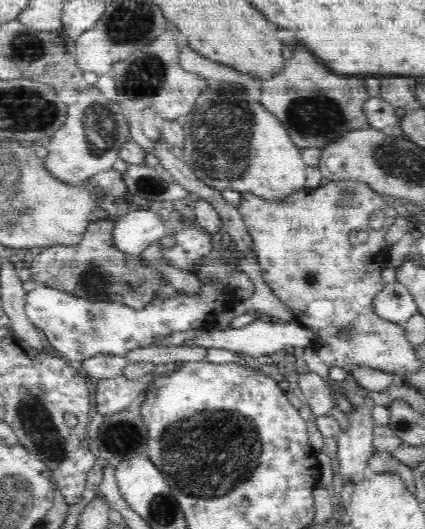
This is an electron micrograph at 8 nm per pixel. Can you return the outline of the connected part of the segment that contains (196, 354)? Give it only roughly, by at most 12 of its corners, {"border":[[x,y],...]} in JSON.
{"border":[[144,346],[125,353],[132,363],[201,362],[205,347]]}

